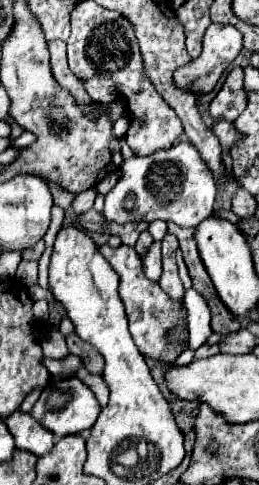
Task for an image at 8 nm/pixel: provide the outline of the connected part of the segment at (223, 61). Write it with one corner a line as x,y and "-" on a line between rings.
211,24
205,32
203,38
203,52
197,60
191,60
191,64
187,64
185,68
181,68
175,76
177,86
181,88
189,88
193,92
211,92
213,86
217,84
217,80
221,78
223,70
229,66
229,62
235,60
235,56
239,54
239,50
243,48
243,34
231,26
231,24

